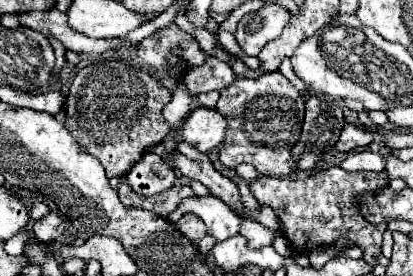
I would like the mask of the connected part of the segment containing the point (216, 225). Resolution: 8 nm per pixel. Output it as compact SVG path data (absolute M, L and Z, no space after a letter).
M206 195L206 197L188 197L184 199L176 211L168 215L167 219L170 222L177 222L184 213L194 213L198 215L210 235L214 235L218 241L224 241L232 235L236 235L240 231L240 223L242 219L238 215L234 215L234 211L230 211L230 207L226 207L226 203L222 203L218 197L212 197L212 195Z

